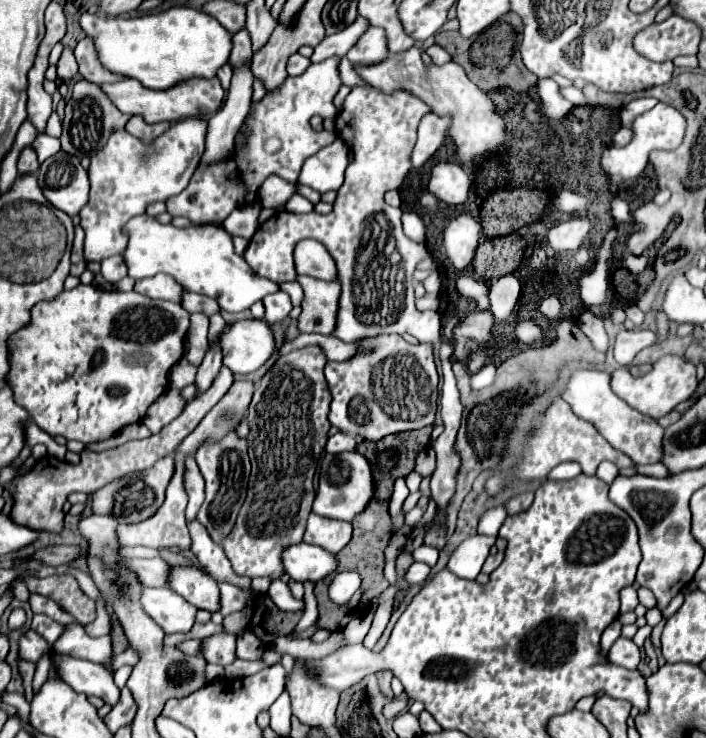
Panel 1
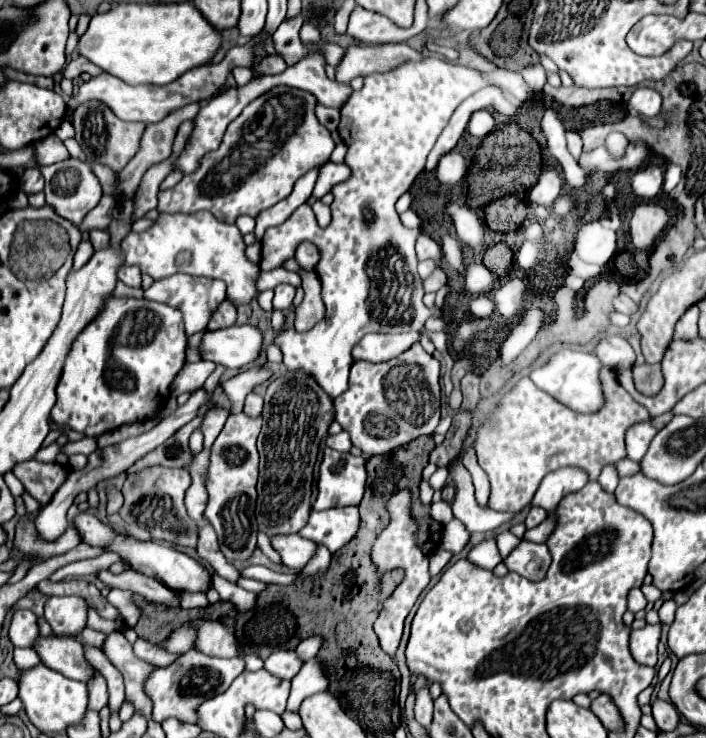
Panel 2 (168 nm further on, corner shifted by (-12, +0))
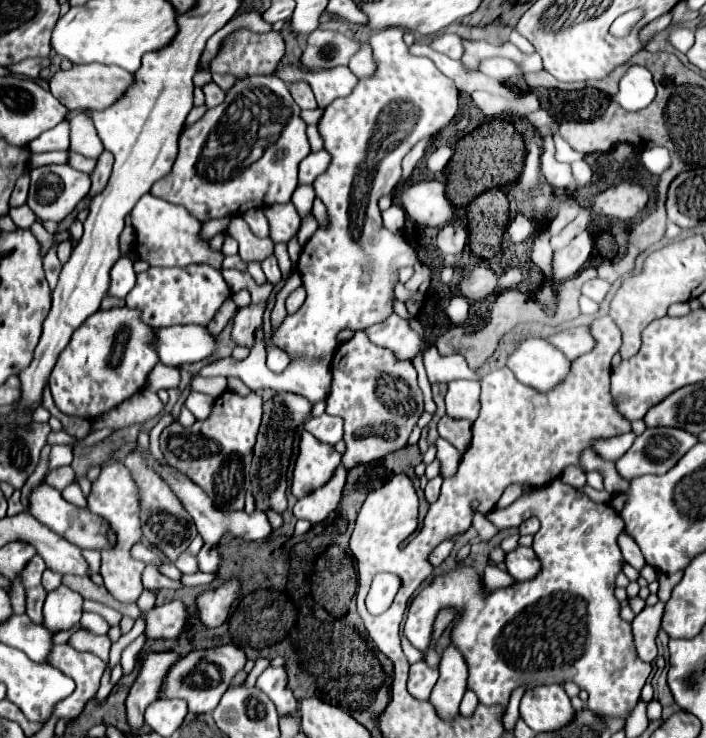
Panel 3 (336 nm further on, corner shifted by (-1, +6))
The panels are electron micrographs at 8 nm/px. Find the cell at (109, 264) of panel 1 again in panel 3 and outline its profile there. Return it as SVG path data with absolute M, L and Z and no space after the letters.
M125 255L117 259L117 263L111 269L111 287L109 295L113 297L125 297L135 285L135 271L133 271L133 261Z

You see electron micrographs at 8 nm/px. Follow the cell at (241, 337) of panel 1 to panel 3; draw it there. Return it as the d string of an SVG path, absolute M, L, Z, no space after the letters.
M181 325L157 329L157 353L161 363L179 367L197 363L217 351L217 337L203 325Z

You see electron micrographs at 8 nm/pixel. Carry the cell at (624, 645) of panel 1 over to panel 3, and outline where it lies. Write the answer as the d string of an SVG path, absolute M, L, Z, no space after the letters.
M661 601L657 605L653 605L653 607L645 607L639 615L635 615L635 619L631 623L637 657L641 661L645 661L645 663L651 663L655 659L655 655L657 655L655 635L657 635L659 625L661 625L663 607L665 607L665 603L661 603Z

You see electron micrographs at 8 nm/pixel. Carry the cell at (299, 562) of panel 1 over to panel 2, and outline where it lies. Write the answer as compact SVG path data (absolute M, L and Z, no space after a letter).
M288 535L288 537L270 537L270 543L274 547L274 551L282 557L282 563L302 571L304 565L310 561L310 557L314 555L316 545L300 535Z

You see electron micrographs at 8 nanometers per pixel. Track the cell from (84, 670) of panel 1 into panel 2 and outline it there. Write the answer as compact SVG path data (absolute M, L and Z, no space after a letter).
M38 637L36 645L32 645L32 649L38 653L40 661L70 677L76 681L88 681L88 677L94 673L92 665L84 659L82 653L82 645L76 643L76 639L68 639L68 637Z

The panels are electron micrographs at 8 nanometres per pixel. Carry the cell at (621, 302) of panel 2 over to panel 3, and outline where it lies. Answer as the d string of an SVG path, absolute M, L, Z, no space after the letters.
M593 279L593 281L589 281L589 283L583 285L583 295L587 295L587 297L591 297L593 301L601 303L601 301L605 299L605 295L609 293L609 289L611 289L609 283L605 283L605 281L601 281L601 279Z

